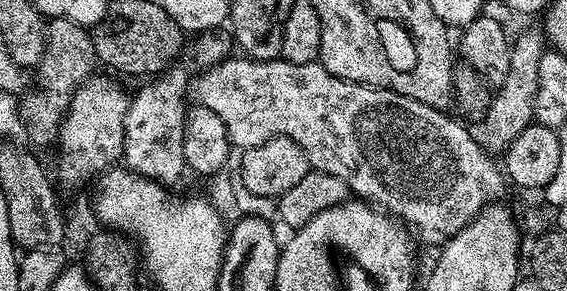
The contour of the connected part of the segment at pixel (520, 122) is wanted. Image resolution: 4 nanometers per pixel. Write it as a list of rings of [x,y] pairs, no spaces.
[[[542,30],[523,31],[519,36],[514,36],[509,59],[509,77],[505,77],[505,85],[501,85],[492,94],[489,113],[485,113],[483,120],[477,124],[477,138],[484,151],[488,153],[502,153],[506,151],[513,141],[517,141],[519,134],[526,127],[531,126],[535,119],[535,98],[539,89],[539,66],[541,65],[541,57],[544,50],[545,35]]]

